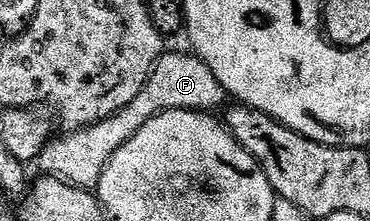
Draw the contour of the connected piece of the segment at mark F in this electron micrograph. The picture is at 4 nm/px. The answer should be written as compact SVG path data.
M176 51L173 55L171 53L161 55L156 66L152 68L152 73L149 75L142 93L138 93L138 97L134 97L134 101L130 101L130 105L126 105L126 109L122 109L94 125L83 127L80 131L69 131L61 134L61 139L53 138L49 141L41 149L40 155L37 156L34 162L36 167L40 166L39 174L44 177L61 179L64 183L73 183L75 187L95 188L110 161L110 157L114 157L114 153L118 153L118 149L122 149L122 145L126 145L126 141L130 141L130 137L134 137L134 133L138 133L138 129L142 129L142 125L146 125L146 121L150 121L154 116L160 115L164 111L203 111L212 113L215 112L215 107L222 106L221 108L223 108L226 92L223 85L218 81L218 77L214 77L212 70L201 59L197 59L195 54L187 54L183 55L182 52Z

